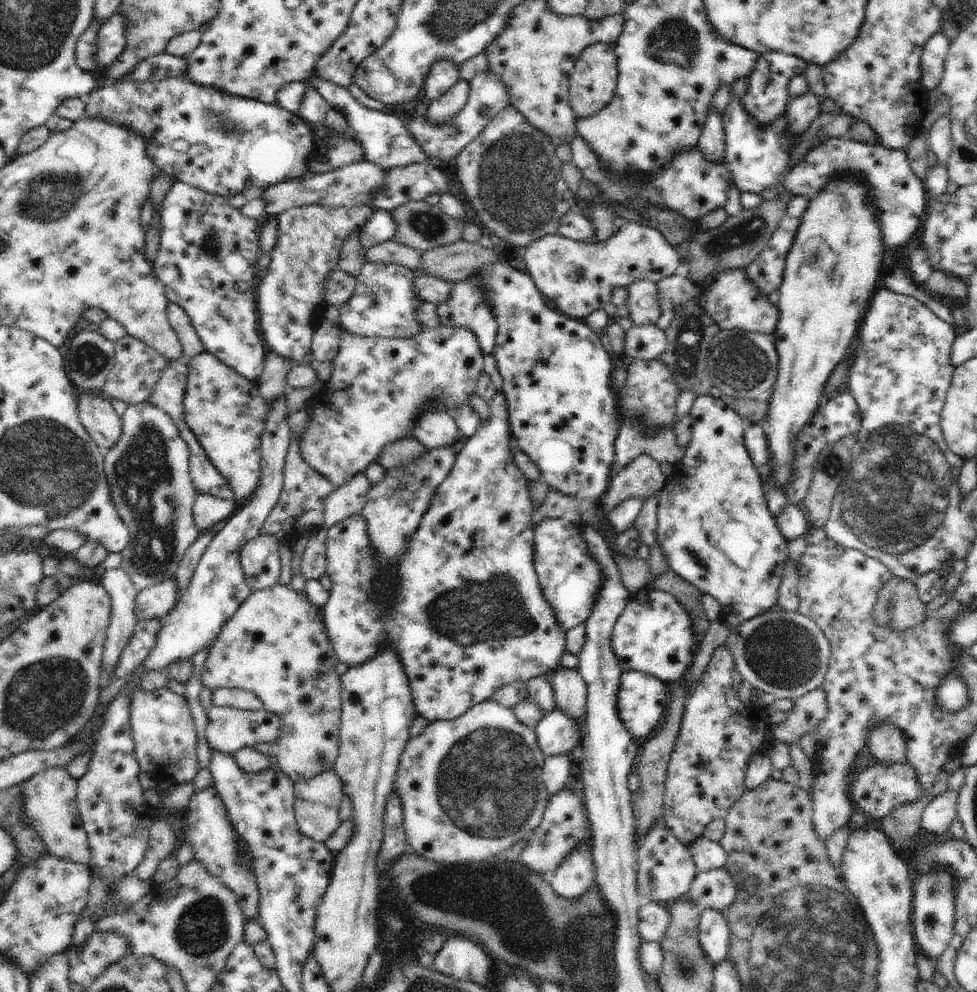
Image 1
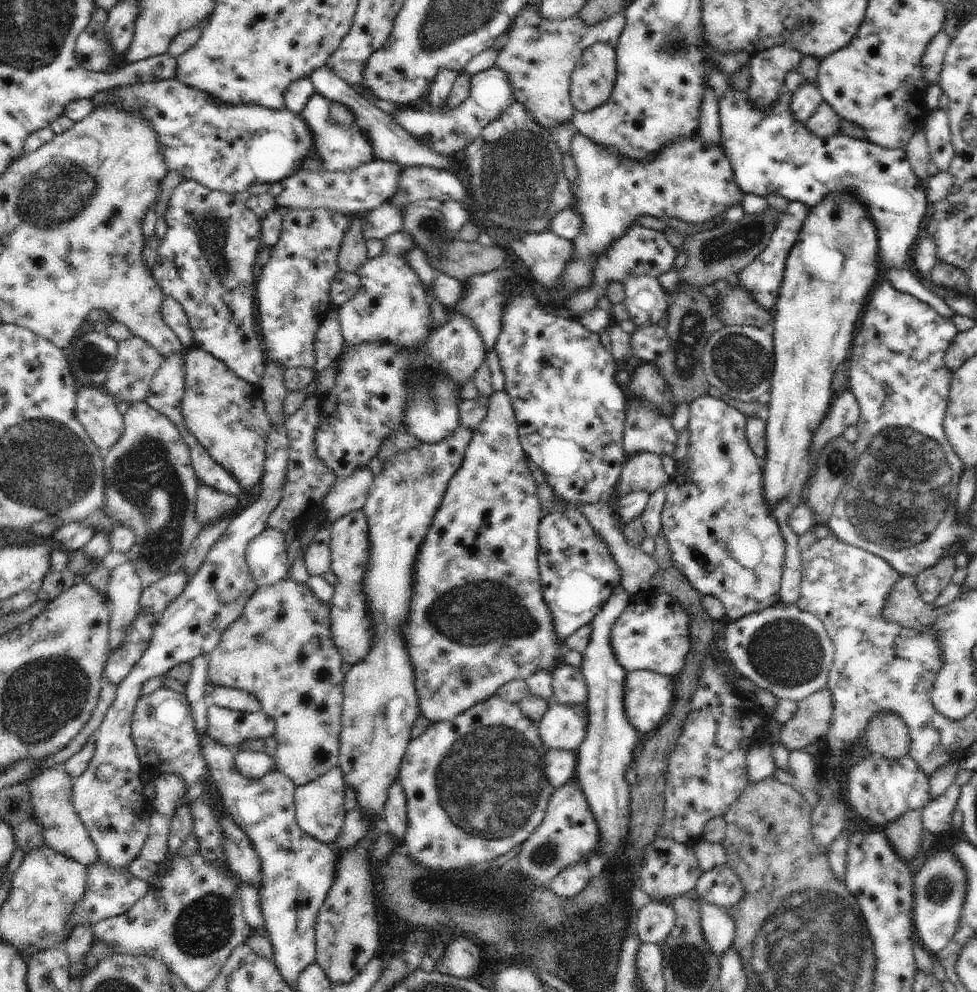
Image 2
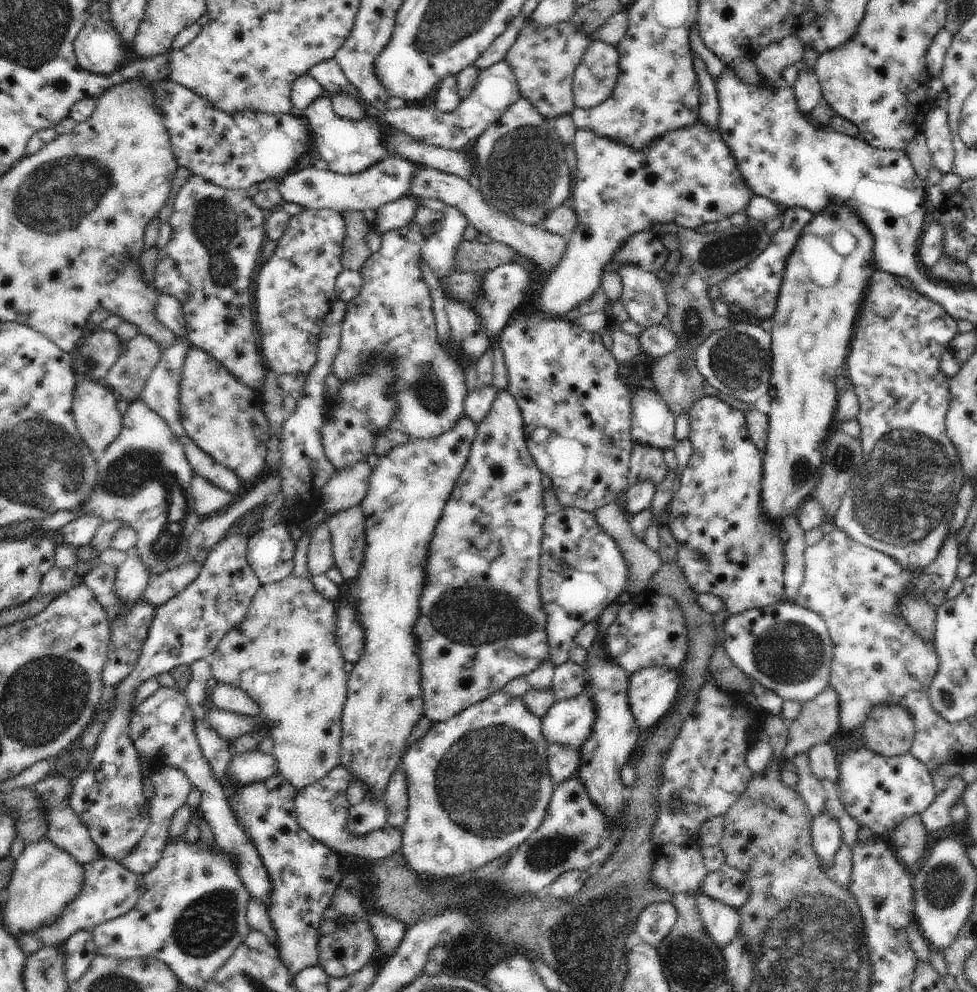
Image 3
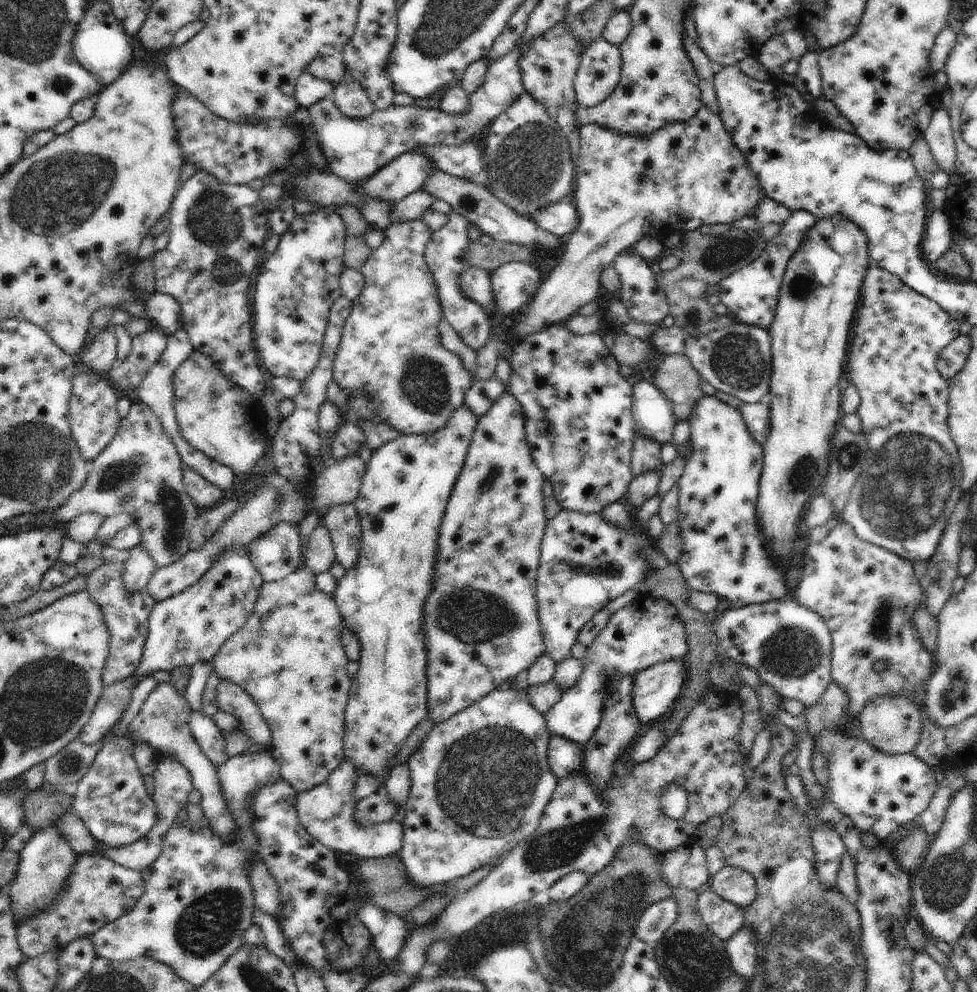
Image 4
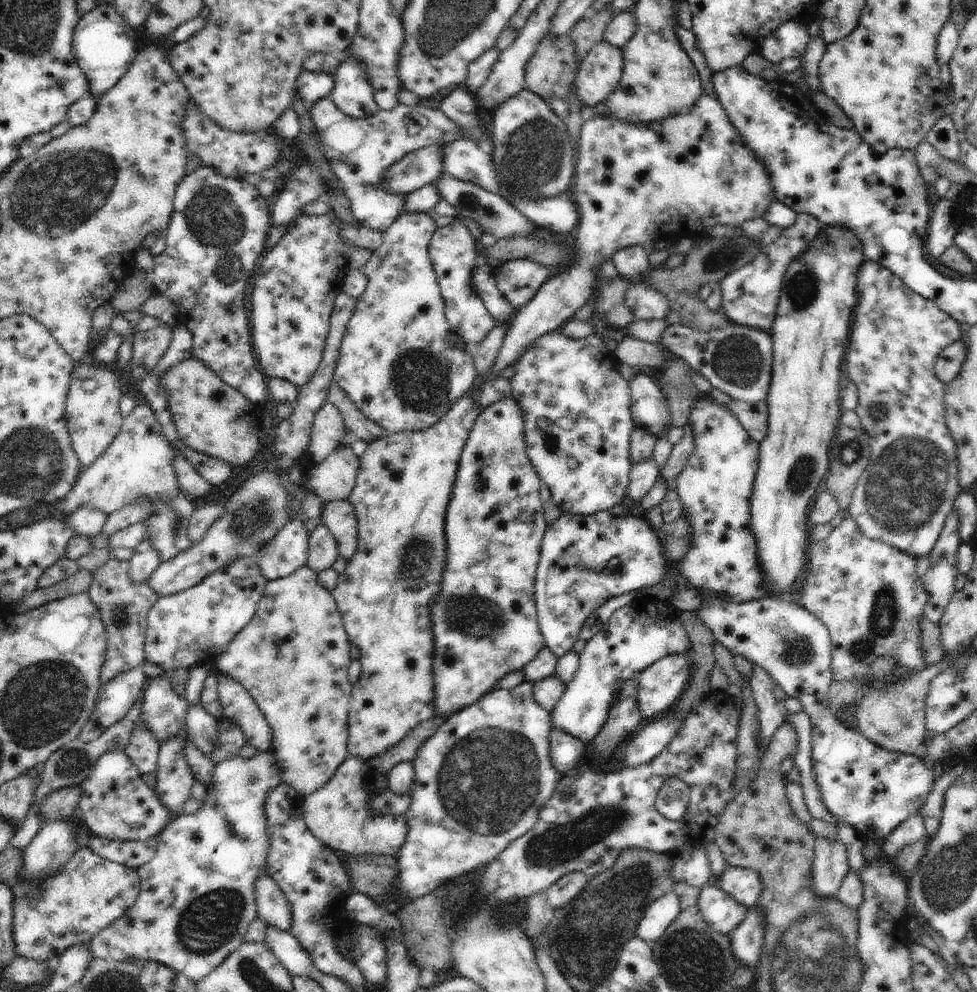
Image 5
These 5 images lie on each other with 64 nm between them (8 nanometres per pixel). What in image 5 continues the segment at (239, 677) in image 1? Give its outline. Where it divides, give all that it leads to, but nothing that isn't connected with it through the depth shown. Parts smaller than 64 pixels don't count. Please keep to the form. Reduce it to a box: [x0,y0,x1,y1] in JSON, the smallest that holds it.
[212,566,353,797]

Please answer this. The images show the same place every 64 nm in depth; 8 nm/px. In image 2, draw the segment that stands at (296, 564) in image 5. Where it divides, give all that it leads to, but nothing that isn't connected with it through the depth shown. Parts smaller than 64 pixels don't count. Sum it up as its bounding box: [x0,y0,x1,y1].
[244,528,288,587]

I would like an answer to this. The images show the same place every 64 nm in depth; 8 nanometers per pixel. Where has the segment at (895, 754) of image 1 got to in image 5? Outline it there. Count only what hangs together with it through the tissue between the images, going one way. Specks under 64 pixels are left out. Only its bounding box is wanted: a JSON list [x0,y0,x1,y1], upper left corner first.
[855,664,944,754]

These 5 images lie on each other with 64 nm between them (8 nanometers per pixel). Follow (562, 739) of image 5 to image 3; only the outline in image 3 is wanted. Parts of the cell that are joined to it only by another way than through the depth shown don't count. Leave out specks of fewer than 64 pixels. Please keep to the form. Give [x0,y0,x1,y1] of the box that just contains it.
[547,744,580,786]

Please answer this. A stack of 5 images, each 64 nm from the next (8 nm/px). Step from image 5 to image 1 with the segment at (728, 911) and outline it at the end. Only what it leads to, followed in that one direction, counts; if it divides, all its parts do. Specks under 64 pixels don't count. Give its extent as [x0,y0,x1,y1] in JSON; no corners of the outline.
[698,909,730,968]

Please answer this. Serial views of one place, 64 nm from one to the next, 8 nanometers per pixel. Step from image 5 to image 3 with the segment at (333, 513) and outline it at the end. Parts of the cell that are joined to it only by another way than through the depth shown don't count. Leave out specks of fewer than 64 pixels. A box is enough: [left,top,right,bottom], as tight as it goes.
[326,506,366,584]

